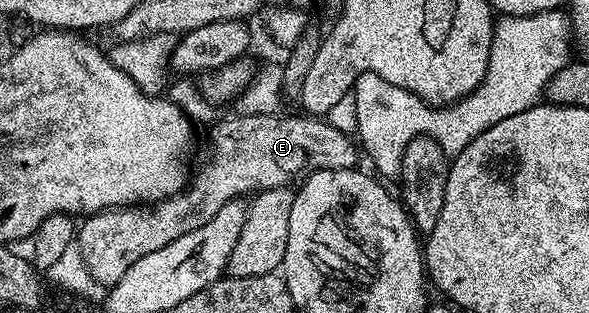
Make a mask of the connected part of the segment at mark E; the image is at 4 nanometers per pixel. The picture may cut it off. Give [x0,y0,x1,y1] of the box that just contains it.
[76,114,359,286]

